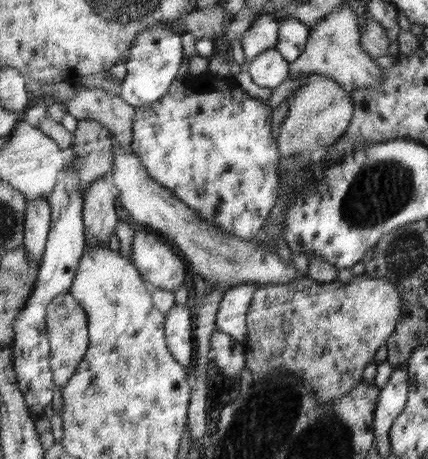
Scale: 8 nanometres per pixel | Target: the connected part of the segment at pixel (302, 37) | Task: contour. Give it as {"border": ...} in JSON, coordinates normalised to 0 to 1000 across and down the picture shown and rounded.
{"border":[[[666,41],[654,44],[652,63],[652,89],[643,107],[657,111],[675,135],[696,133],[715,107],[727,59],[699,41]]]}

